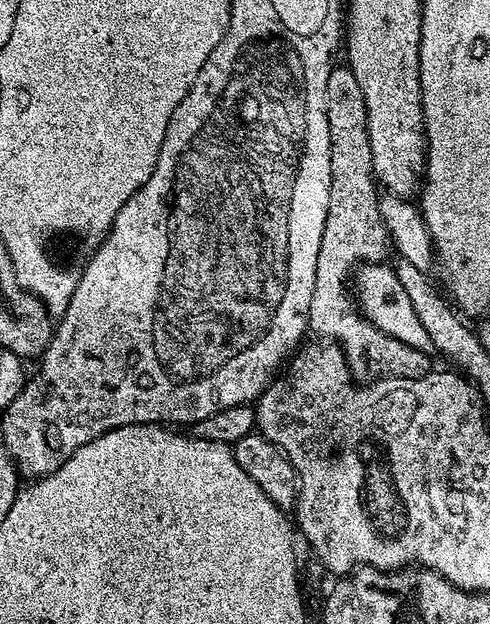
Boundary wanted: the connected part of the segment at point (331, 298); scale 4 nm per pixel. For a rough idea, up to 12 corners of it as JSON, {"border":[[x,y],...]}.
{"border":[[326,79],[330,203],[308,329],[351,372],[418,379],[429,354],[374,327],[350,292],[390,253],[366,99]]}

